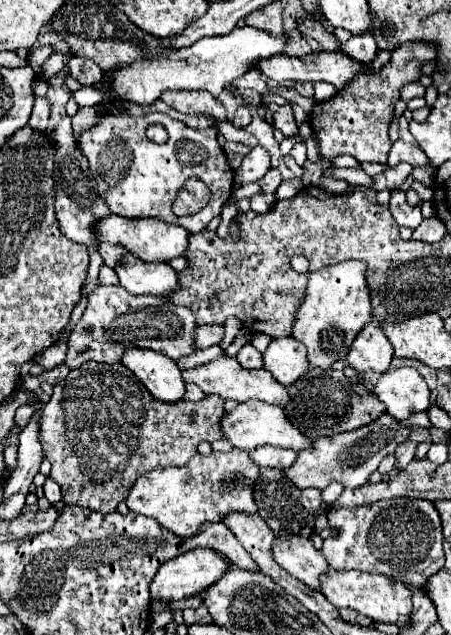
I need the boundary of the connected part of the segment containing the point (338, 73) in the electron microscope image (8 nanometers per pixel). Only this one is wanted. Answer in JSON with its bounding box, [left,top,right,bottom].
[254,51,368,89]

